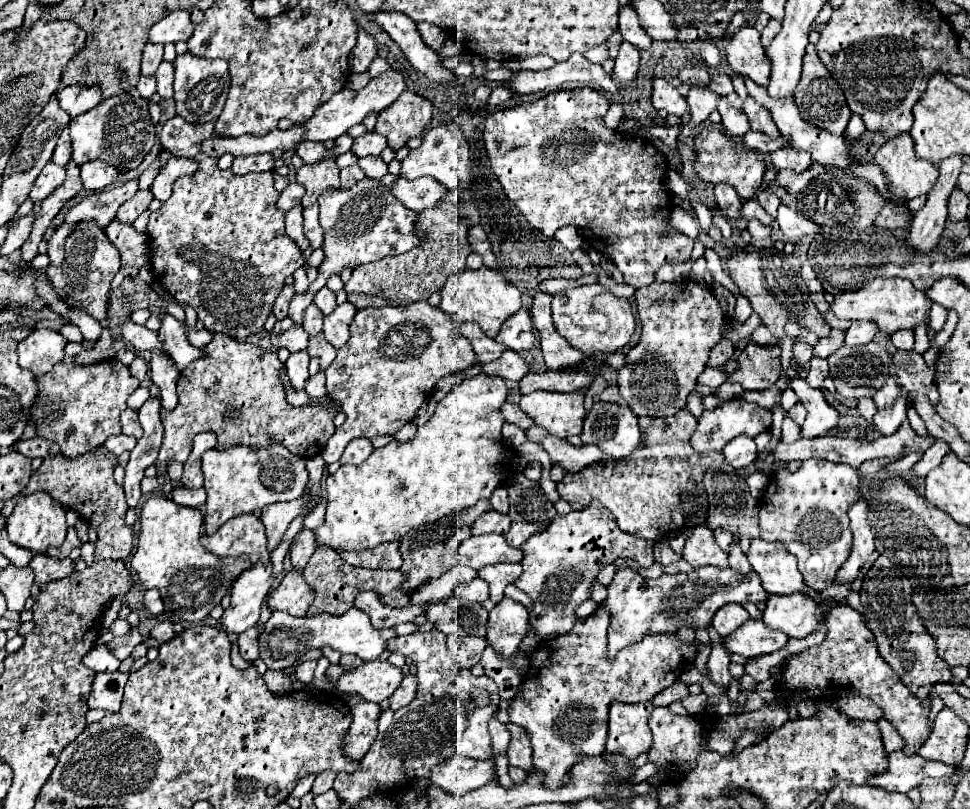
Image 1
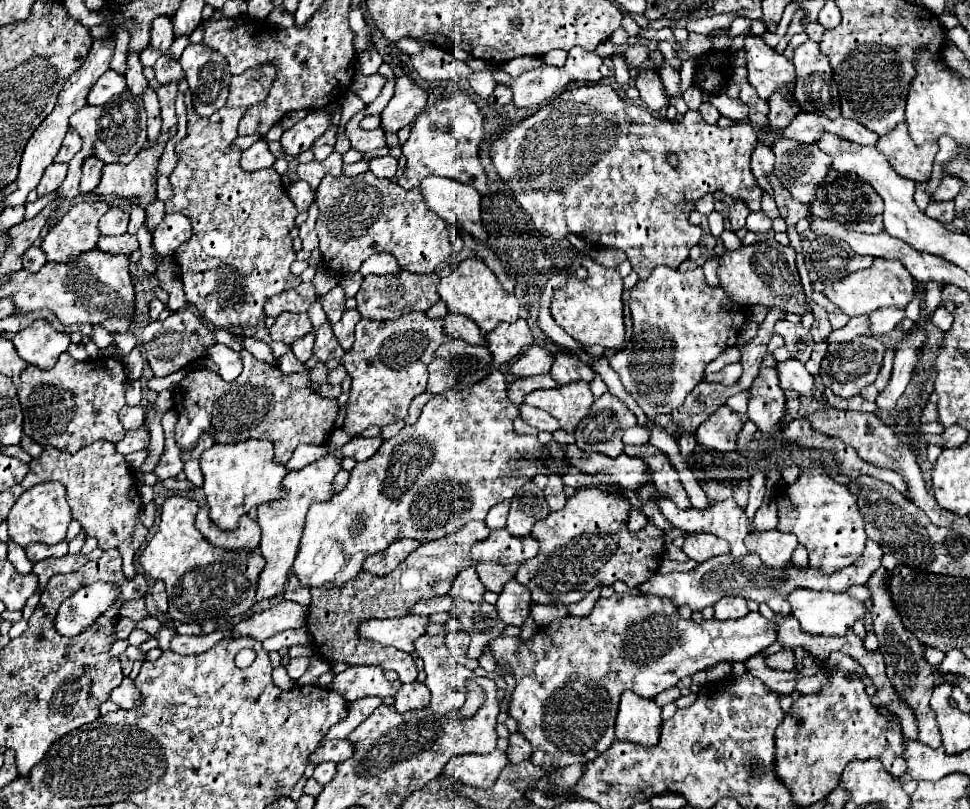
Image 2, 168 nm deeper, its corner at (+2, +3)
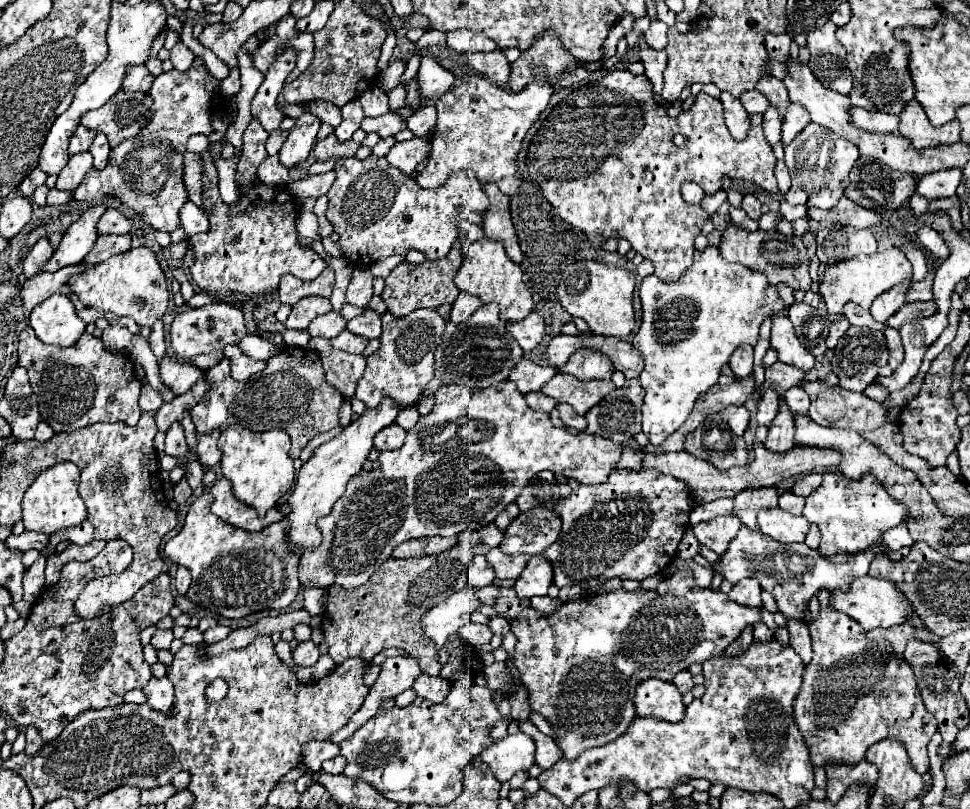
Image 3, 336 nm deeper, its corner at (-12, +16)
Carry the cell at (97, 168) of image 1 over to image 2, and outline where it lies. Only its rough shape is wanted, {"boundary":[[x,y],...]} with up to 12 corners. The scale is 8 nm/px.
{"boundary":[[96,157],[82,163],[82,193],[100,183],[104,163]]}

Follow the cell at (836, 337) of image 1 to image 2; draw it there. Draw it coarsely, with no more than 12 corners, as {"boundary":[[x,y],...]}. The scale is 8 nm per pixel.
{"boundary":[[868,315],[852,317],[832,331],[828,343],[846,343],[870,333]]}

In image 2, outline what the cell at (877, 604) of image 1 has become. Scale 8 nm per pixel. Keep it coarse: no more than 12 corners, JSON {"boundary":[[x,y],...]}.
{"boundary":[[892,555],[870,577],[872,617],[886,673],[914,711],[920,741],[942,745],[930,709],[936,687],[924,645],[884,593]]}

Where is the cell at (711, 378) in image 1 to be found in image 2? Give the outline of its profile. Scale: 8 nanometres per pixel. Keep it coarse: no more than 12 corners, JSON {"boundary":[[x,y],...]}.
{"boundary":[[726,365],[706,375],[710,383],[734,385],[742,375],[742,365]]}

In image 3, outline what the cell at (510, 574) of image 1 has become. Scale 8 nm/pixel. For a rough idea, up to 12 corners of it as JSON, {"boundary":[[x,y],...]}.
{"boundary":[[492,548],[486,560],[498,578],[518,578],[530,556],[506,556]]}

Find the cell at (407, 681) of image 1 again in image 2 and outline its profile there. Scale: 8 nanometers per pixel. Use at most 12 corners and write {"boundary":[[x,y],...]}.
{"boundary":[[406,683],[396,693],[396,711],[426,709],[424,683]]}

